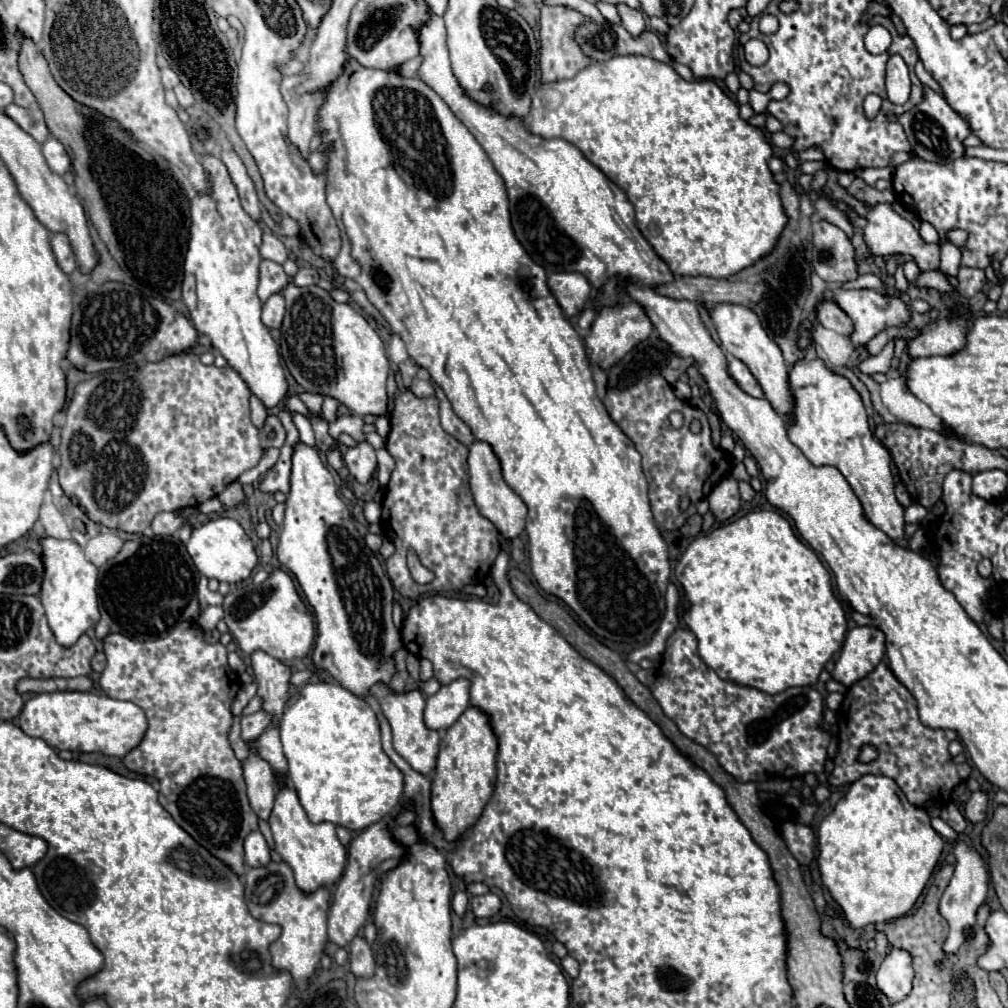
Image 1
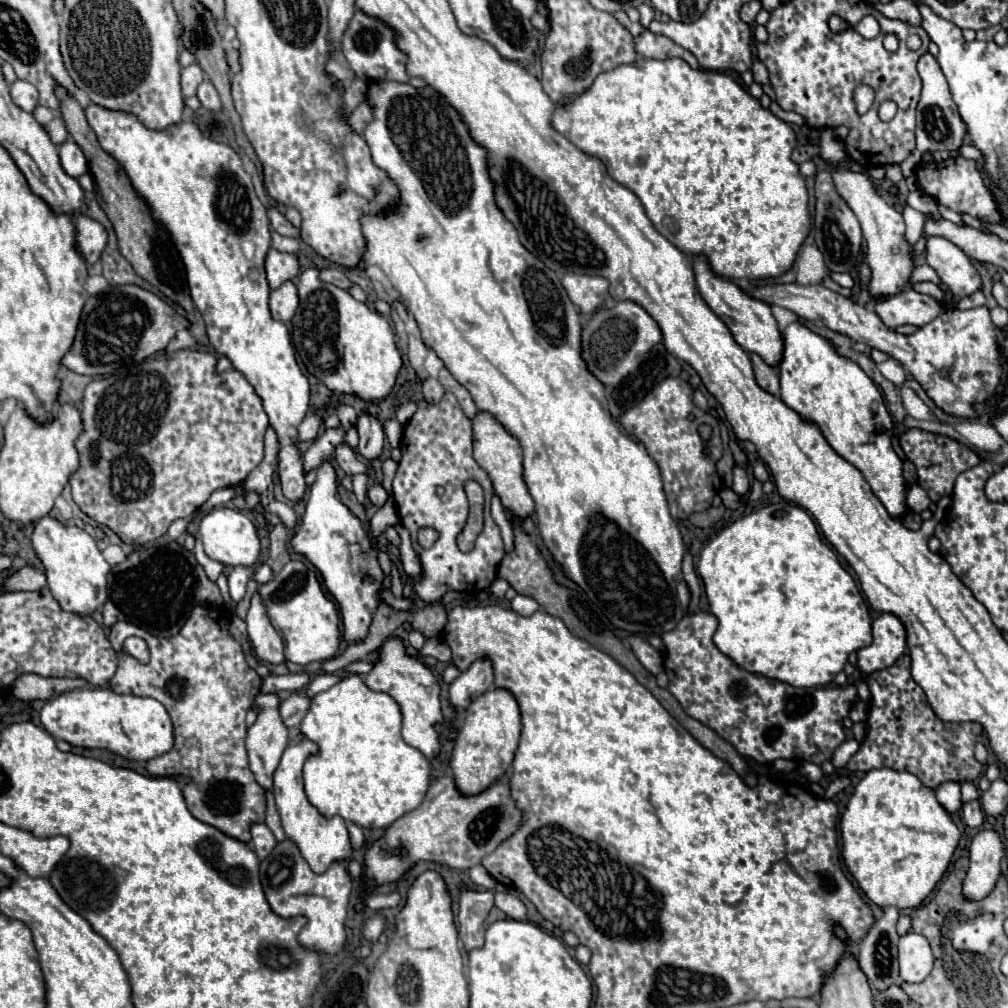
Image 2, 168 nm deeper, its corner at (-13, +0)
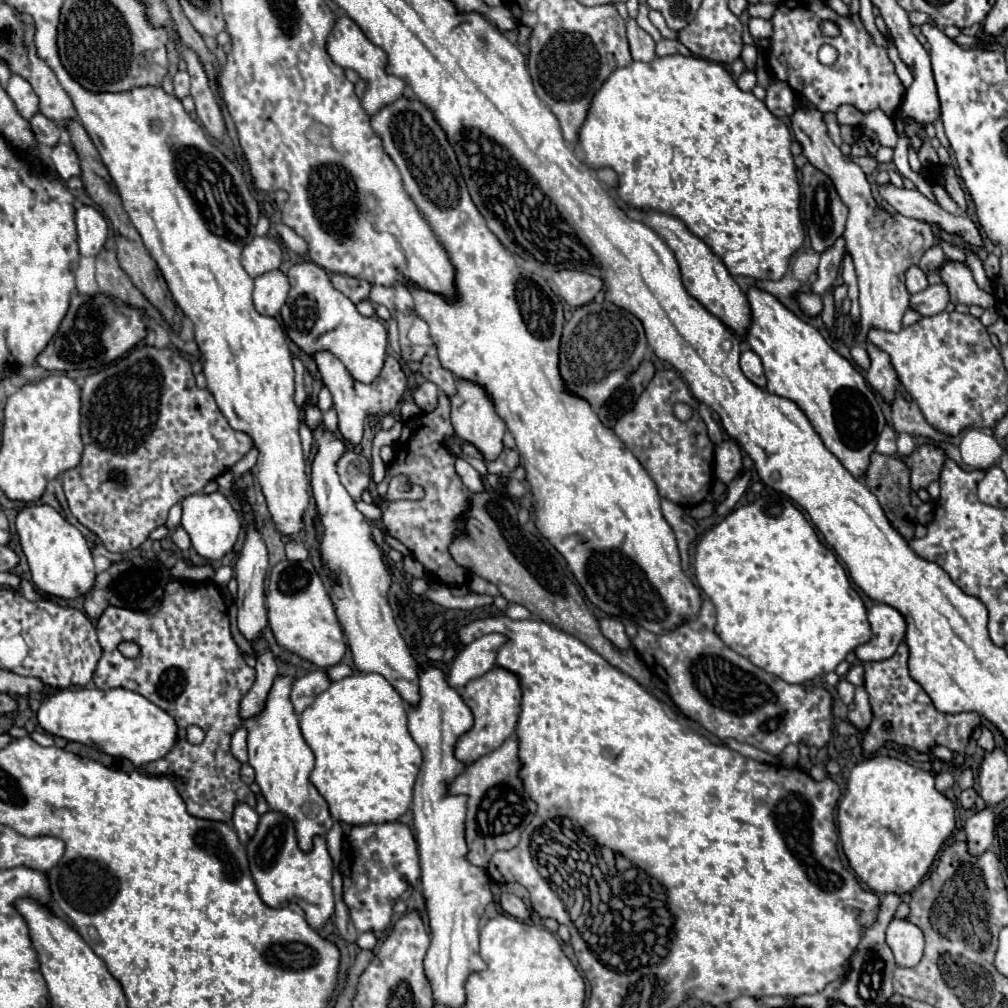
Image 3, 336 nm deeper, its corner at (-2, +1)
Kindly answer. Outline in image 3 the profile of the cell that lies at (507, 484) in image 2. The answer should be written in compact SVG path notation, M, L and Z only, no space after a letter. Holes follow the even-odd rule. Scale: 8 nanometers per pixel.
M457 378L457 392L449 400L451 400L451 422L453 422L455 434L465 442L475 444L487 460L495 460L503 450L505 422L499 418L495 404L491 396L487 394L487 390L475 382Z

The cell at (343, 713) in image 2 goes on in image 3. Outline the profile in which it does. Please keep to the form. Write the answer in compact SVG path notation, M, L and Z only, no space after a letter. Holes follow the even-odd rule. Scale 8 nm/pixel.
M353 674L333 682L301 714L301 732L315 754L311 782L327 800L335 820L357 824L381 824L401 818L413 798L413 784L421 768L421 750L407 732L407 704L381 674Z

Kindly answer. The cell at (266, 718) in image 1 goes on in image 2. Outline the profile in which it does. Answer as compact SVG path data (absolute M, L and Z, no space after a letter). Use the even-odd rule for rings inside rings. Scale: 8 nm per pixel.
M302 691L298 693L292 693L290 697L286 697L282 703L280 703L280 717L284 721L284 725L290 729L290 727L298 727L302 717L306 715L308 711L308 705L310 701L304 697Z

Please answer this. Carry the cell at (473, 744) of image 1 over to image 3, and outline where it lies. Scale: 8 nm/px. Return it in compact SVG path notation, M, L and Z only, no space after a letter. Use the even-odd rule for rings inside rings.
M495 666L493 670L485 672L481 678L469 680L467 686L461 690L461 698L471 708L471 712L475 716L475 724L467 734L463 734L459 738L457 748L455 748L455 756L461 762L471 764L477 758L499 748L509 736L513 736L517 720L519 720L519 712L521 712L519 678L517 678L517 674L513 674L501 666Z

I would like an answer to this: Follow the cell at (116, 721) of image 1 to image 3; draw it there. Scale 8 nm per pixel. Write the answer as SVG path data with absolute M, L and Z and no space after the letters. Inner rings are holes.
M65 688L45 700L37 712L45 732L65 740L81 742L109 756L121 756L135 766L163 758L179 740L179 726L173 716L155 706L145 696L125 688Z

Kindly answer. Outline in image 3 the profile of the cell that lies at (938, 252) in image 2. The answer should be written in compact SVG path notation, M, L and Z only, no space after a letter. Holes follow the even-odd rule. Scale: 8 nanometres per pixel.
M955 260L945 262L939 268L939 274L949 288L953 304L959 302L959 304L967 304L967 306L973 306L973 304L989 306L989 300L987 300L989 294L975 284L973 274L965 264L955 262Z

